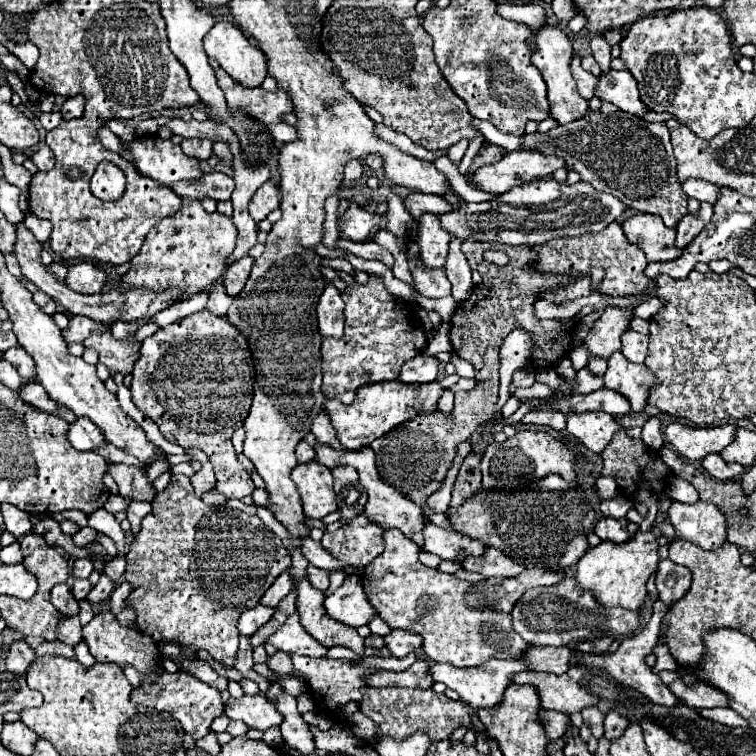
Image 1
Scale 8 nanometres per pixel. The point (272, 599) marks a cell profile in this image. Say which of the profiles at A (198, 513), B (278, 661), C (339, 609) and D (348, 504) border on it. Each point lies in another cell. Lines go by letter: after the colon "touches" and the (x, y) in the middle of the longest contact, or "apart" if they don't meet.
A: touches (271, 584)
B: apart
C: apart
D: apart

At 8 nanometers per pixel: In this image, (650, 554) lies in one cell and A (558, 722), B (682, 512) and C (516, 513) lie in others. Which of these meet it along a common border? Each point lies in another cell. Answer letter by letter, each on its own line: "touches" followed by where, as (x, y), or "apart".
A: apart
B: apart
C: touches (579, 560)

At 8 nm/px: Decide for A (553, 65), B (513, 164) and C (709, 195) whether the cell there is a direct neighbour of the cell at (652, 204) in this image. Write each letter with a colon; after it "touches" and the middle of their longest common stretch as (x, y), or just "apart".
A: touches (574, 119)
B: touches (545, 154)
C: touches (684, 191)

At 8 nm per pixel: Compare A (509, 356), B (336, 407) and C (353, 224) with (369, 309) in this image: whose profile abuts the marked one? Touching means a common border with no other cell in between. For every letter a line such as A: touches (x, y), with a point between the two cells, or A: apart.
A: apart
B: touches (356, 391)
C: apart

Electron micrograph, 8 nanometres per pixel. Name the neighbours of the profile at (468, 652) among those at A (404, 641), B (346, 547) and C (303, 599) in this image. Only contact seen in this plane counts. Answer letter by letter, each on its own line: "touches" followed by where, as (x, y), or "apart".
A: touches (412, 632)
B: touches (349, 564)
C: touches (301, 555)

